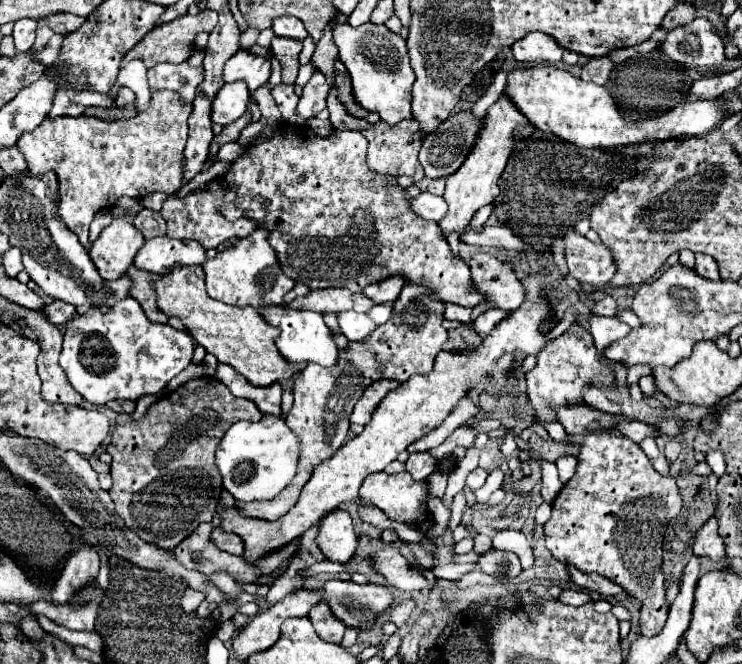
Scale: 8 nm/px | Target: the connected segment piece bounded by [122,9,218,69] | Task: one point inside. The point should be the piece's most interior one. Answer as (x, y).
(172, 42)

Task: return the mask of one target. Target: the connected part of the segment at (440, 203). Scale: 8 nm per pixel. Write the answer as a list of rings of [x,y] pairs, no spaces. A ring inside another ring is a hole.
[[[422,191],[418,197],[410,199],[410,209],[424,219],[440,221],[446,215],[446,201],[428,191]]]

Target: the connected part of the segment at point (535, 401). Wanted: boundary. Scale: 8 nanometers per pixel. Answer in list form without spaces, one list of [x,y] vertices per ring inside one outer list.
[[[572,325],[564,335],[550,341],[544,351],[538,355],[536,367],[526,373],[526,385],[528,385],[528,397],[532,401],[532,407],[536,411],[538,421],[554,421],[554,405],[578,405],[582,403],[580,393],[600,383],[602,387],[612,389],[614,385],[614,371],[608,365],[602,365],[598,361],[596,347],[592,343],[592,335],[584,331],[580,325]]]

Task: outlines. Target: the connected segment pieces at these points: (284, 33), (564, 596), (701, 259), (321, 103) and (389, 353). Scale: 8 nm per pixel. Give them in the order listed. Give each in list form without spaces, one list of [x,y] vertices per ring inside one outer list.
[[[278,17],[278,19],[274,19],[272,31],[278,37],[290,37],[290,39],[298,39],[298,41],[304,41],[308,37],[302,21],[298,21],[296,17]]]
[[[564,589],[558,595],[558,601],[566,603],[566,605],[572,605],[572,607],[580,607],[582,603],[590,601],[590,595],[586,591],[580,591],[580,589]]]
[[[696,253],[696,267],[694,271],[704,277],[704,279],[712,279],[712,281],[718,281],[720,275],[718,275],[718,265],[716,261],[712,261],[710,255],[702,255],[702,253]]]
[[[314,71],[312,79],[304,85],[296,111],[306,119],[316,117],[326,107],[328,93],[330,93],[330,81],[324,77],[322,71]]]
[[[406,283],[390,319],[380,325],[366,345],[350,343],[348,349],[342,349],[338,365],[322,369],[320,365],[308,363],[308,367],[298,373],[294,381],[294,407],[286,415],[286,425],[298,435],[300,441],[300,459],[296,477],[290,485],[280,491],[270,501],[252,501],[240,503],[238,509],[244,517],[256,517],[266,521],[276,521],[290,507],[296,505],[302,487],[312,477],[312,471],[318,463],[332,457],[346,441],[350,429],[350,413],[356,401],[362,397],[364,389],[378,379],[394,379],[404,383],[412,373],[430,373],[436,355],[442,351],[442,345],[448,341],[448,331],[442,327],[444,303],[430,295],[430,289],[420,283]]]

